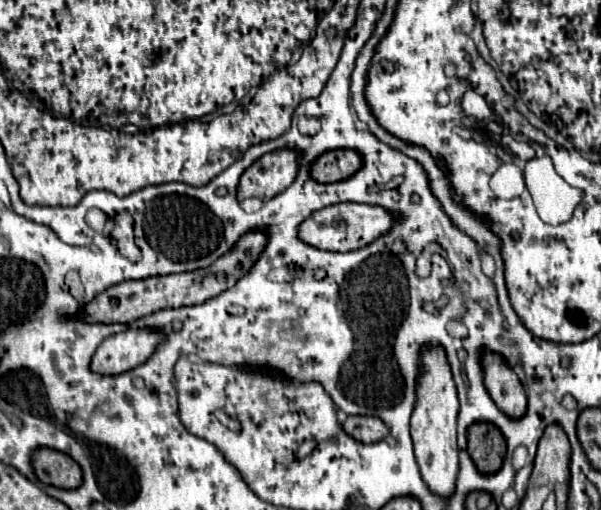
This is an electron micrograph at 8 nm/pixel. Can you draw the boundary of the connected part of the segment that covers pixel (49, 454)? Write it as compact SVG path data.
M37 449L33 453L33 467L41 483L61 489L77 489L83 481L83 471L69 455L55 449Z

